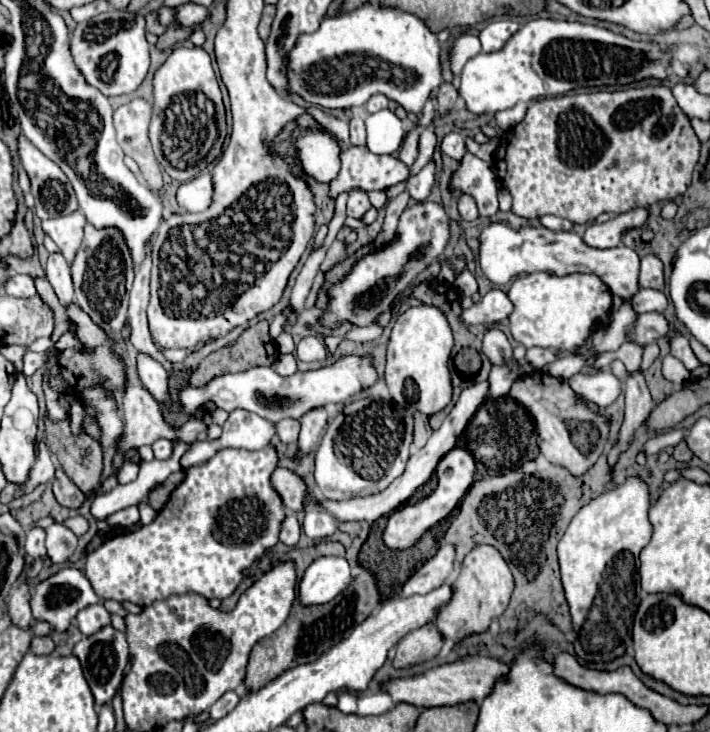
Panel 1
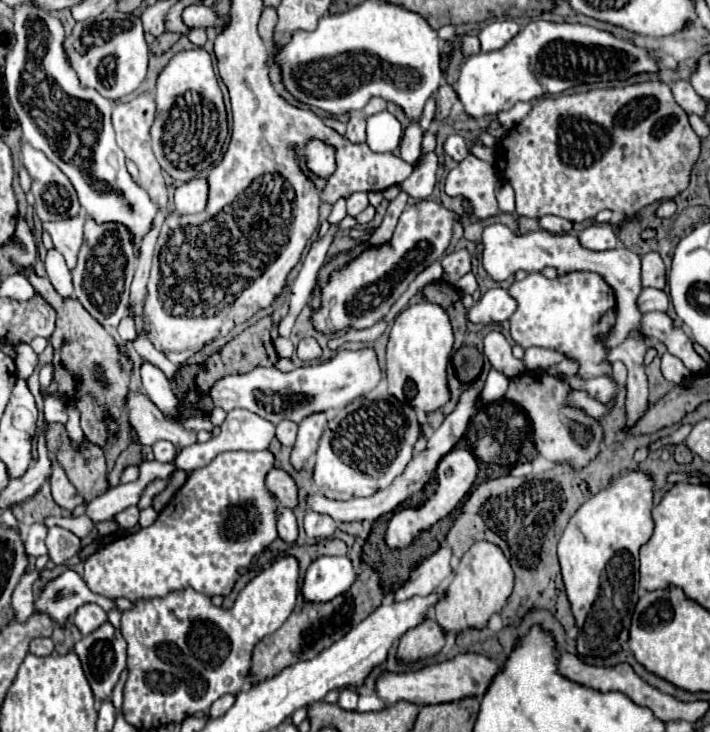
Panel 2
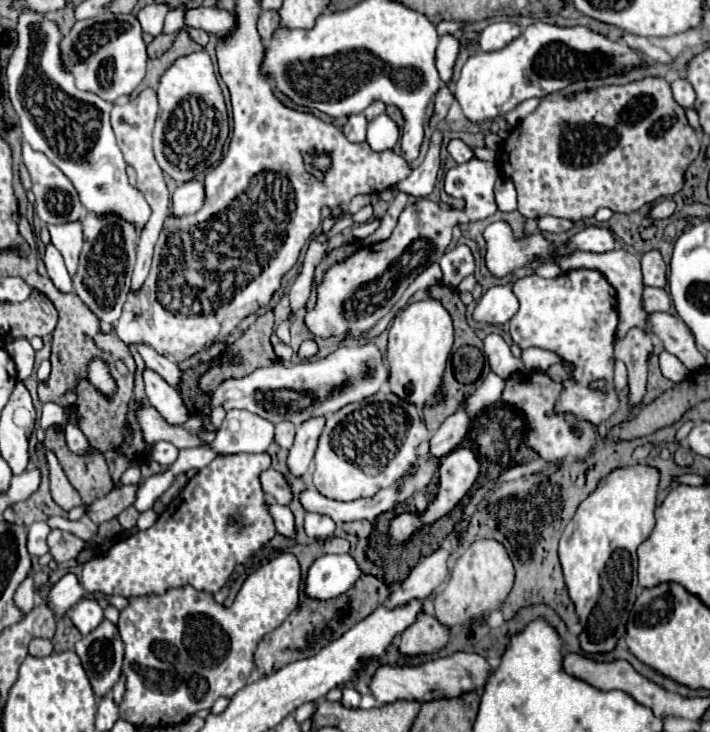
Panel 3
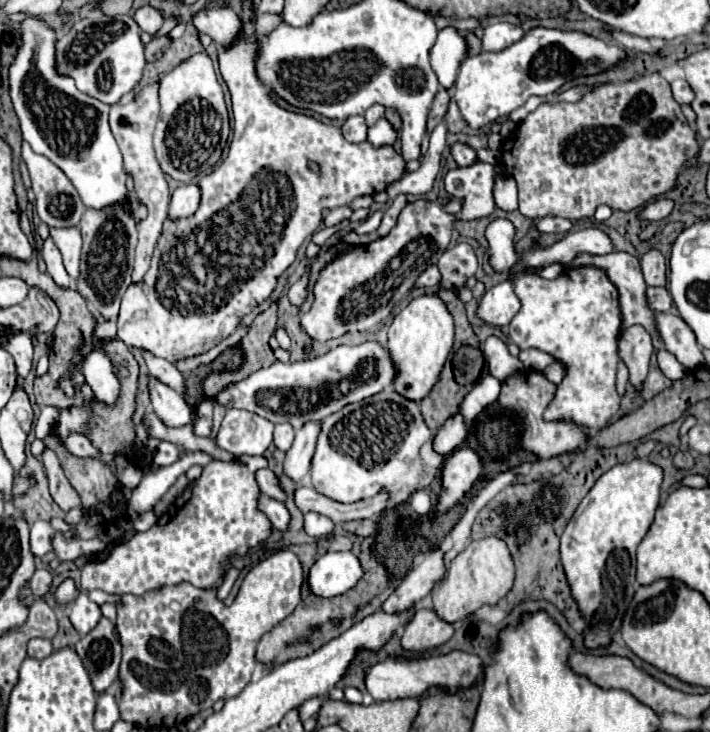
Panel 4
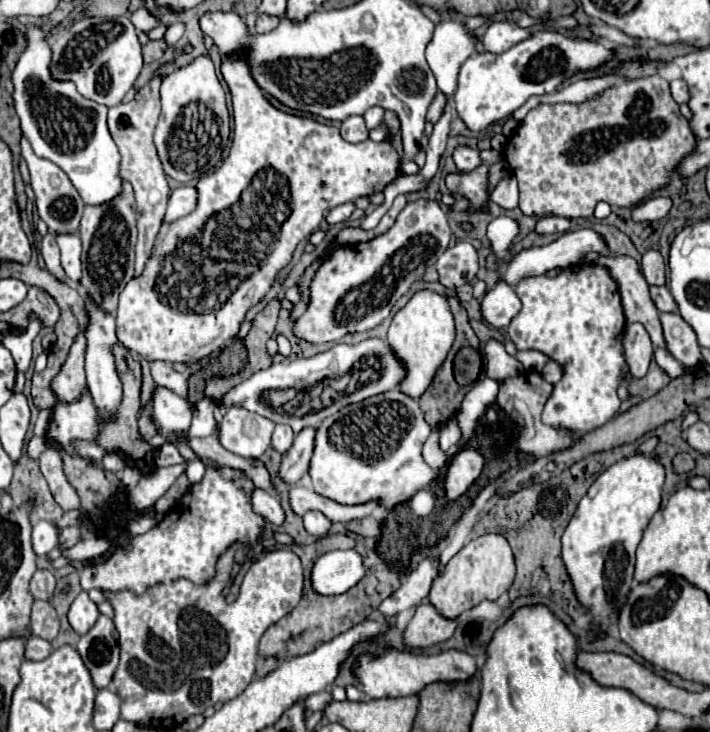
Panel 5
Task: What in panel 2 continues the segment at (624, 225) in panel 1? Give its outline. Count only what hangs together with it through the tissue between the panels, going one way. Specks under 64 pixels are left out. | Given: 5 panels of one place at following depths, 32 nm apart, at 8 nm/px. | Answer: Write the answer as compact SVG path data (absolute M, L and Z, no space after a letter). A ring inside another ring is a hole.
M594 224L594 226L588 226L586 230L582 230L576 238L580 242L582 248L588 248L588 250L612 250L616 248L620 242L618 242L618 236L616 236L616 228L618 224Z

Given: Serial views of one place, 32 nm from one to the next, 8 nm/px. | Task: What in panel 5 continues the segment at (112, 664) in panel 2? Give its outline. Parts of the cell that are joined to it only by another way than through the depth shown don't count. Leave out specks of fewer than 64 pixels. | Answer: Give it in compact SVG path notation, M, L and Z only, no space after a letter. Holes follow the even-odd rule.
M100 614L96 624L80 638L76 650L90 670L96 688L106 688L112 682L120 654L114 622L108 616Z

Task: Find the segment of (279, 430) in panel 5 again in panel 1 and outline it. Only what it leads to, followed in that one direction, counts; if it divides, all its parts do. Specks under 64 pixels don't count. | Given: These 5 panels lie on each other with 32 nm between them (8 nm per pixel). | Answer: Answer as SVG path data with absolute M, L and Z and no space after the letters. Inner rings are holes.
M284 418L282 422L276 424L276 434L284 444L292 444L298 440L298 432L300 432L300 422L292 420L292 418Z

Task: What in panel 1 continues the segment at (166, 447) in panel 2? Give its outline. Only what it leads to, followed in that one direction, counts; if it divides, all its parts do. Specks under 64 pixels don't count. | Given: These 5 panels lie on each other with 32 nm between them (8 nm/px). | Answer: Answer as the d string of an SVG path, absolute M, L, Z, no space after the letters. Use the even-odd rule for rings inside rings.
M156 440L152 444L152 450L158 460L168 460L172 456L172 442L170 440Z

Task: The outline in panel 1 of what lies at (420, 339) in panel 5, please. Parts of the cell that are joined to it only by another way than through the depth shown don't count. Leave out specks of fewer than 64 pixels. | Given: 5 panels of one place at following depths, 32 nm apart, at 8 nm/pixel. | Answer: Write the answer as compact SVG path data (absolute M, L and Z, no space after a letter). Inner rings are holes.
M418 304L402 312L394 322L390 334L386 362L386 384L394 402L426 416L440 412L452 398L452 384L448 372L450 354L452 330L440 308L430 304Z

